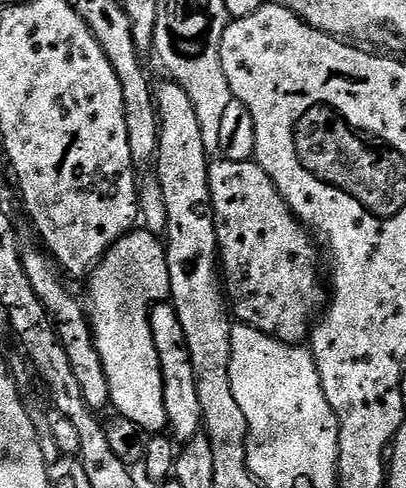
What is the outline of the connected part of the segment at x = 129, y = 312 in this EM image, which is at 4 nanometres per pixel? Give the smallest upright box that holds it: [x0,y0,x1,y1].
[88,229,170,432]

